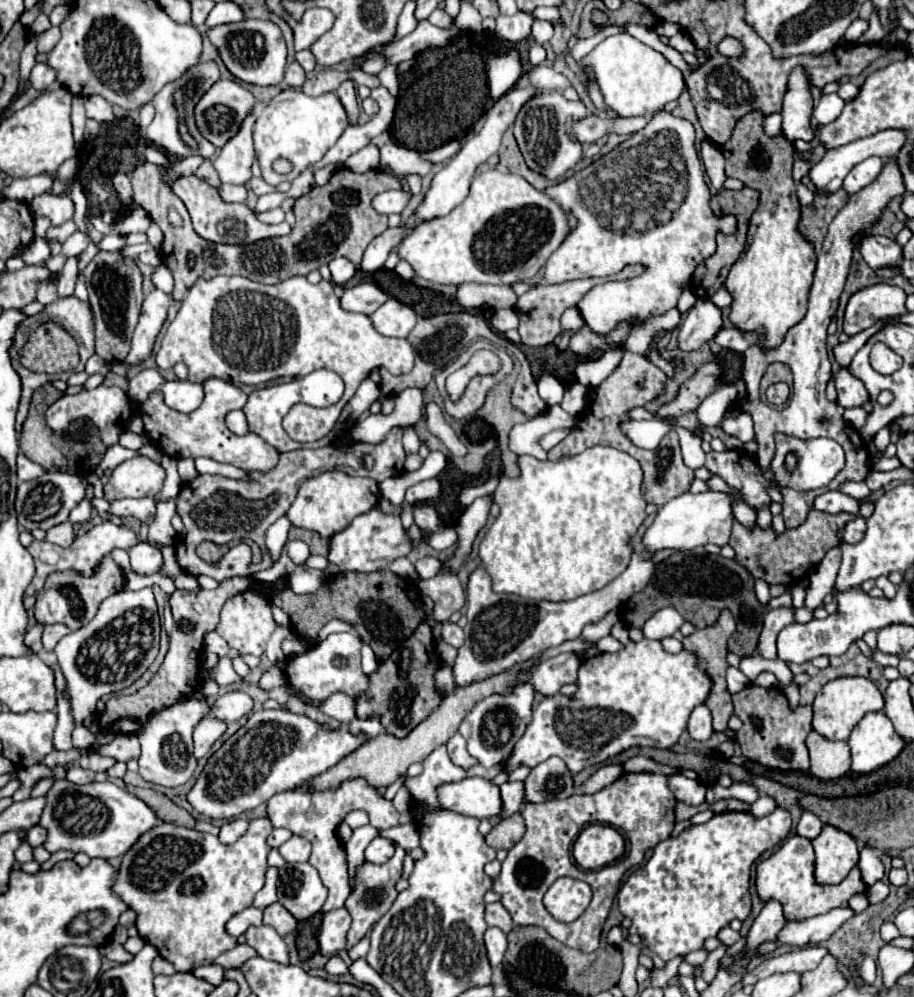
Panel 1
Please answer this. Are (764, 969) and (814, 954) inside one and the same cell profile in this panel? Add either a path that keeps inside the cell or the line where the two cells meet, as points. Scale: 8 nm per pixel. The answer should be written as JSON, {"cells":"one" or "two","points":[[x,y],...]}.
{"cells":"one","points":[[789,960]]}

